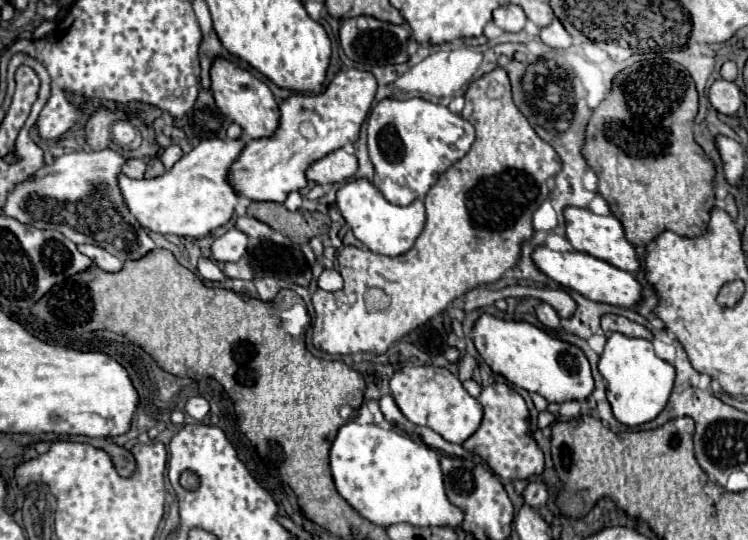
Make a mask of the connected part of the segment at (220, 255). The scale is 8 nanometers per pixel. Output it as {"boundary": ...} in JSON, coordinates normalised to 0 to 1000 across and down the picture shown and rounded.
{"boundary":[[[310,420],[297,439],[286,443],[286,450],[281,454],[281,476],[291,487],[313,487],[329,469],[329,457],[332,439],[316,420]]]}

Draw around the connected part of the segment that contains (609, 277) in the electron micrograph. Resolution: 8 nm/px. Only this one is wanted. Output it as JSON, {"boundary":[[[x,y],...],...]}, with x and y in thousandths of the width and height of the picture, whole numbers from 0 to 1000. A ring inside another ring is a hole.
{"boundary":[[[714,457],[711,483],[719,494],[719,502],[733,509],[749,531],[765,535],[789,557],[826,565],[826,569],[850,569],[850,561],[856,557],[858,531],[850,524],[850,517],[842,506],[837,506],[837,502],[832,502],[832,498],[826,498],[805,480],[789,476],[783,469],[770,469],[770,465],[743,469],[743,465],[735,465],[730,457]]]}

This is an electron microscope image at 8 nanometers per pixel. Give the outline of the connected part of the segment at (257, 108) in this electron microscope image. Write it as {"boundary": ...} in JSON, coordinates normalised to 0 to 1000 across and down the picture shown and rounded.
{"boundary":[[[289,109],[281,131],[283,143],[283,172],[289,183],[291,202],[316,231],[321,231],[326,239],[329,250],[334,250],[337,257],[350,257],[350,254],[364,254],[372,228],[374,228],[374,198],[372,191],[366,191],[366,176],[364,169],[348,150],[342,146],[337,135],[316,124],[313,117],[302,113],[302,109]]]}

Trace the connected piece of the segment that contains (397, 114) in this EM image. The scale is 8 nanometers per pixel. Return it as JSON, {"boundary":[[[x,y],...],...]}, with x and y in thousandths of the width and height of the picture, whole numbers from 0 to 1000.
{"boundary":[[[513,183],[508,187],[492,220],[492,287],[505,324],[505,350],[527,380],[548,380],[553,369],[567,369],[572,350],[580,343],[583,324],[594,320],[604,302],[618,294],[634,265],[634,235],[615,213],[599,206],[599,198],[575,191],[567,183]]]}

